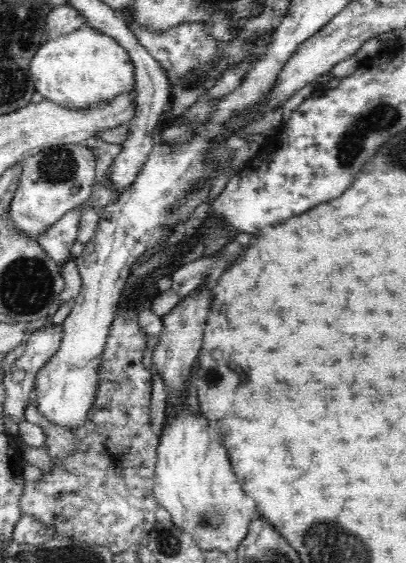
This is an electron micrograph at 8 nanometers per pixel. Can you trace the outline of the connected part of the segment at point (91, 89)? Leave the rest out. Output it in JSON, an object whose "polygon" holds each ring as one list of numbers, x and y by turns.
{"polygon":[[87,25,41,45,31,61,31,79,45,101,71,111,87,111,97,105,111,103,117,97,137,95,135,65,127,55,127,49,123,49,113,37,93,31]]}

